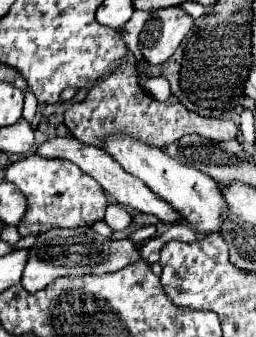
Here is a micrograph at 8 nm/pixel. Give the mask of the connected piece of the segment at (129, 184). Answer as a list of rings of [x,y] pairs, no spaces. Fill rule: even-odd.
[[[55,137],[55,139],[49,139],[45,141],[41,147],[37,147],[37,153],[43,155],[43,157],[59,157],[59,159],[67,159],[71,163],[75,163],[83,173],[87,173],[89,177],[93,177],[103,189],[105,193],[109,193],[117,203],[125,205],[125,207],[131,207],[135,211],[141,211],[141,213],[151,213],[155,217],[159,217],[161,223],[179,223],[183,221],[181,219],[181,213],[177,209],[173,209],[167,201],[163,201],[159,195],[155,195],[145,183],[141,183],[141,179],[129,175],[127,171],[123,171],[123,167],[117,167],[115,159],[109,159],[105,157],[105,151],[101,151],[99,147],[93,147],[93,145],[85,145],[73,137]]]

